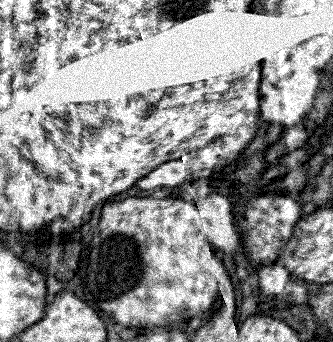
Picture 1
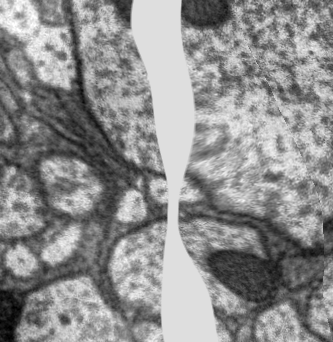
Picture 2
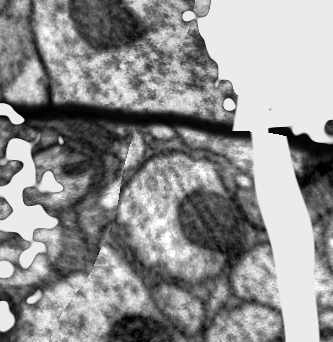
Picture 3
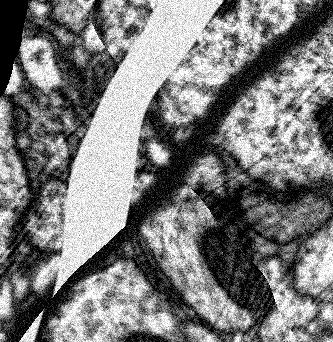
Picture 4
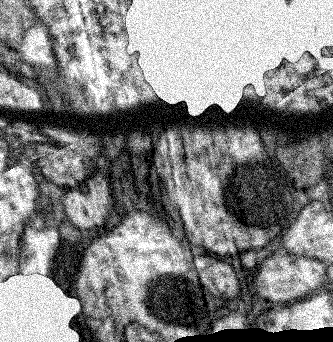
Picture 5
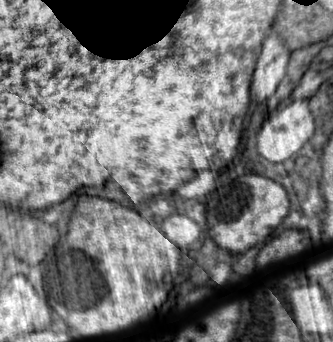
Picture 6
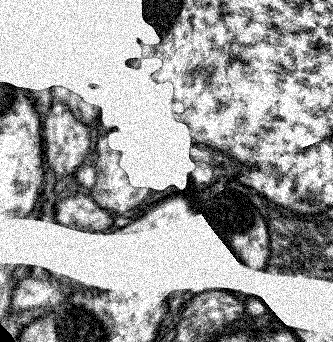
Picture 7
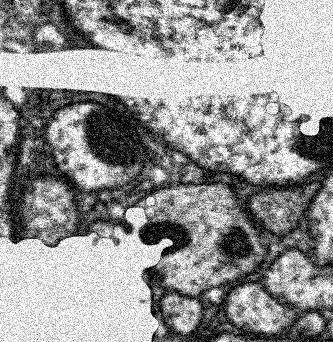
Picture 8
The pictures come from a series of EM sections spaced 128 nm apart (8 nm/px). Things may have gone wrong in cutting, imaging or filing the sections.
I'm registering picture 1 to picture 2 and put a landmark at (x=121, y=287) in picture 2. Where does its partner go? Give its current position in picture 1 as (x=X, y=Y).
(x=204, y=286)

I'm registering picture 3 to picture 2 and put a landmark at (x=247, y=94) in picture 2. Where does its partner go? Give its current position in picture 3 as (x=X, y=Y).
(x=175, y=95)

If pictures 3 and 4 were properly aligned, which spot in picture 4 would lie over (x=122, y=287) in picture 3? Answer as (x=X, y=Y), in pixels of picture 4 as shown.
(x=140, y=311)

